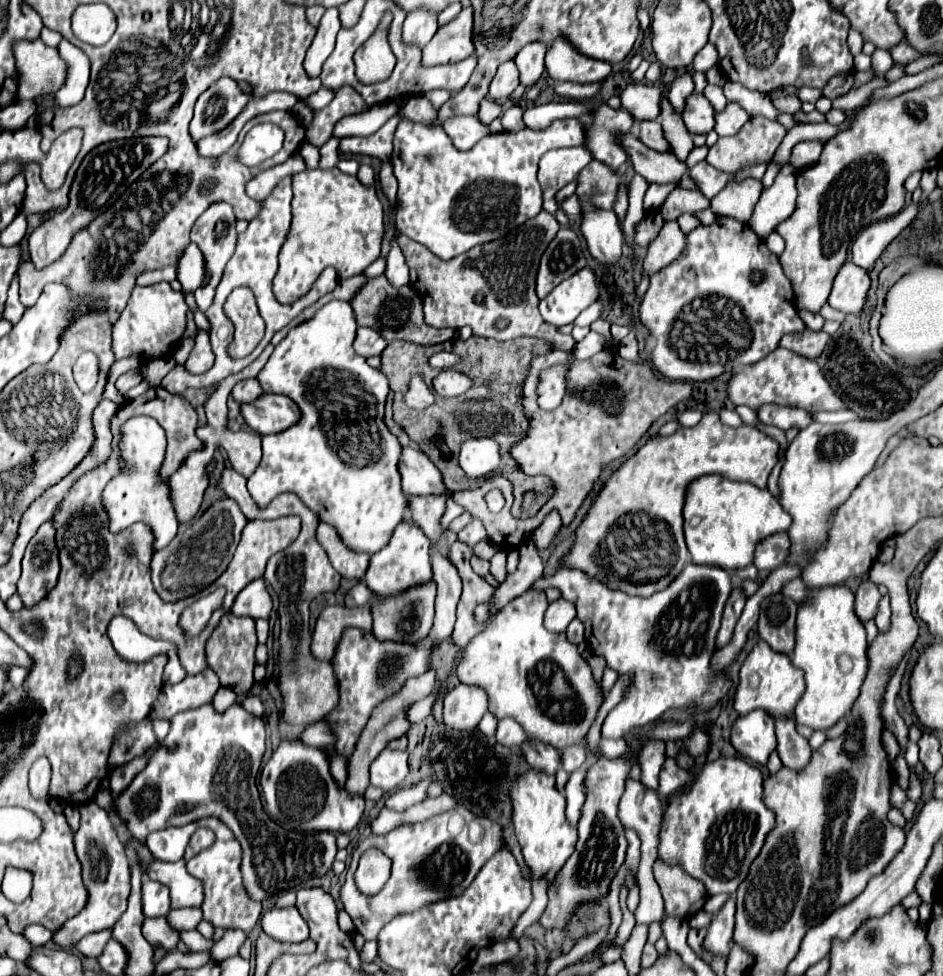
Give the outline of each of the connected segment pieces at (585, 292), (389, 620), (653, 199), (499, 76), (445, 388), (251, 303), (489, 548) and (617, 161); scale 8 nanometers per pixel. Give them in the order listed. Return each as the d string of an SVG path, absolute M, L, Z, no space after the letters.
M582 269L574 273L570 279L564 279L560 285L556 285L540 301L540 315L546 323L562 327L572 323L596 299L598 299L596 277L590 269Z
M358 581L346 595L344 595L344 605L346 607L362 607L362 605L372 605L372 619L374 619L374 635L382 641L398 641L398 643L406 643L406 641L420 641L424 637L424 633L428 633L430 625L432 625L432 609L434 609L434 587L432 581L414 585L398 595L392 597L382 597L378 599L378 595L366 587L364 581Z
M650 183L648 191L646 191L646 197L644 197L644 211L646 213L652 213L652 211L658 211L660 205L664 205L666 197L674 191L674 183Z
M514 61L502 63L502 67L498 67L496 77L490 83L490 93L488 99L492 101L500 101L500 99L508 99L510 93L518 87L518 69L514 65Z
M450 369L450 371L442 371L436 379L434 379L434 389L438 395L442 397L456 397L466 393L472 387L472 379L468 379L466 375Z
M240 287L227 298L223 309L235 327L230 355L246 357L254 351L265 333L265 323L259 314L256 299L250 291Z
M480 541L480 543L476 543L474 547L472 547L472 551L474 551L474 555L478 555L478 557L482 557L482 559L492 559L494 557L494 553L496 553L496 547L490 543L490 541Z
M606 103L598 105L594 111L594 123L586 127L586 145L590 147L592 157L618 171L622 163L628 161L628 155L618 145L616 135L630 131L632 123L634 117L624 109L616 111Z

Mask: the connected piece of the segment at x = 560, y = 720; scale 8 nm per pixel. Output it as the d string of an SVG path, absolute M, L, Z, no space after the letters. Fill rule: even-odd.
M526 591L512 599L494 619L492 627L476 635L464 647L464 657L458 665L458 679L466 685L482 687L488 695L492 693L490 713L494 717L512 717L522 725L530 739L562 749L586 735L602 703L602 691L594 683L588 663L578 655L576 645L566 639L566 633L544 629L542 619L546 607L548 601L542 591ZM552 669L564 671L564 679L570 687L570 693L560 697L562 709L550 703L556 699L548 697Z

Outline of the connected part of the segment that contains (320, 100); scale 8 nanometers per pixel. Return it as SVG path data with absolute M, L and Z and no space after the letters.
M322 86L316 93L305 99L305 102L313 110L318 110L328 105L334 98L334 95L335 91Z

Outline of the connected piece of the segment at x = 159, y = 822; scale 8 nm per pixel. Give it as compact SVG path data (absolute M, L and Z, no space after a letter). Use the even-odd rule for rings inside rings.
M206 703L194 711L184 711L182 715L174 715L174 719L170 719L170 733L160 741L160 747L158 751L154 751L154 755L148 759L146 767L132 779L132 783L118 795L112 795L112 809L116 811L118 815L118 821L128 829L130 835L136 835L140 841L146 841L146 835L152 833L152 831L158 831L158 829L166 829L166 827L178 827L178 825L186 825L190 821L198 821L202 817L220 817L222 823L226 823L232 833L236 835L236 839L240 841L242 845L242 877L244 877L244 883L246 883L246 891L250 891L250 897L252 899L258 899L258 901L264 901L266 897L270 895L276 895L276 893L282 893L286 889L296 889L298 885L314 879L314 877L322 877L326 875L330 869L332 869L332 863L334 863L334 857L336 857L336 843L334 843L334 835L330 831L320 831L320 833L294 833L294 831L286 831L282 829L278 823L274 823L262 809L262 803L260 803L260 795L258 795L258 787L256 787L256 775L258 775L258 769L260 769L260 763L262 763L262 755L264 755L264 739L266 739L266 733L264 733L264 721L248 711L244 711L238 703L234 703L232 707L228 707L224 713L218 713L212 703Z

